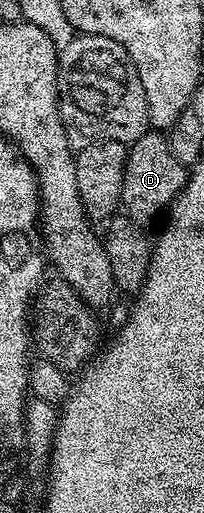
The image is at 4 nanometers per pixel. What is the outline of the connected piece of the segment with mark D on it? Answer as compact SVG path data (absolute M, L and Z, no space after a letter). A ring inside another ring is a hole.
M148 130L143 136L132 141L126 153L121 211L132 222L150 226L181 194L187 175L187 165L182 164L176 154L172 154L169 139L161 131Z

